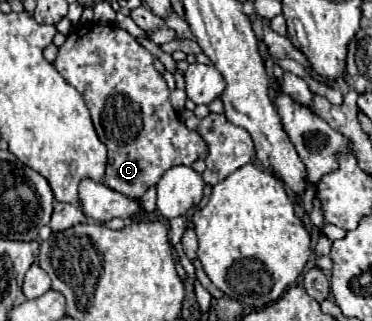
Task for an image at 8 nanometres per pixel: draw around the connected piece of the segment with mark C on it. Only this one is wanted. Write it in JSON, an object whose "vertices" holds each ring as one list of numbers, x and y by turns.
{"vertices":[[88,23,74,29,72,33,68,33,66,43,58,49,58,57,52,65,70,85,74,85,82,93,90,109,94,129,108,149,108,167,104,179,106,187,126,197,140,199,146,189,156,185,164,171,168,171,170,167,192,165,196,159,206,157,206,143,202,141,202,137,196,131,186,129,186,125,170,105,170,89,164,77,154,67,154,55,146,47,142,47,136,37,132,37,118,25]]}

